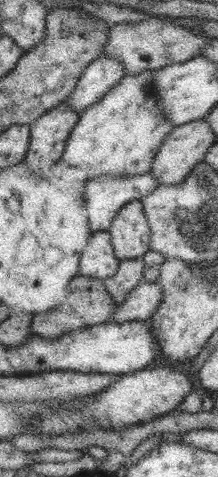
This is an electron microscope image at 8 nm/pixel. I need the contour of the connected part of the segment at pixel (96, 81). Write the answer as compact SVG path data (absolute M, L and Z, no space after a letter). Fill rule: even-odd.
M101 55L87 65L65 103L82 113L99 102L127 73L119 58Z

